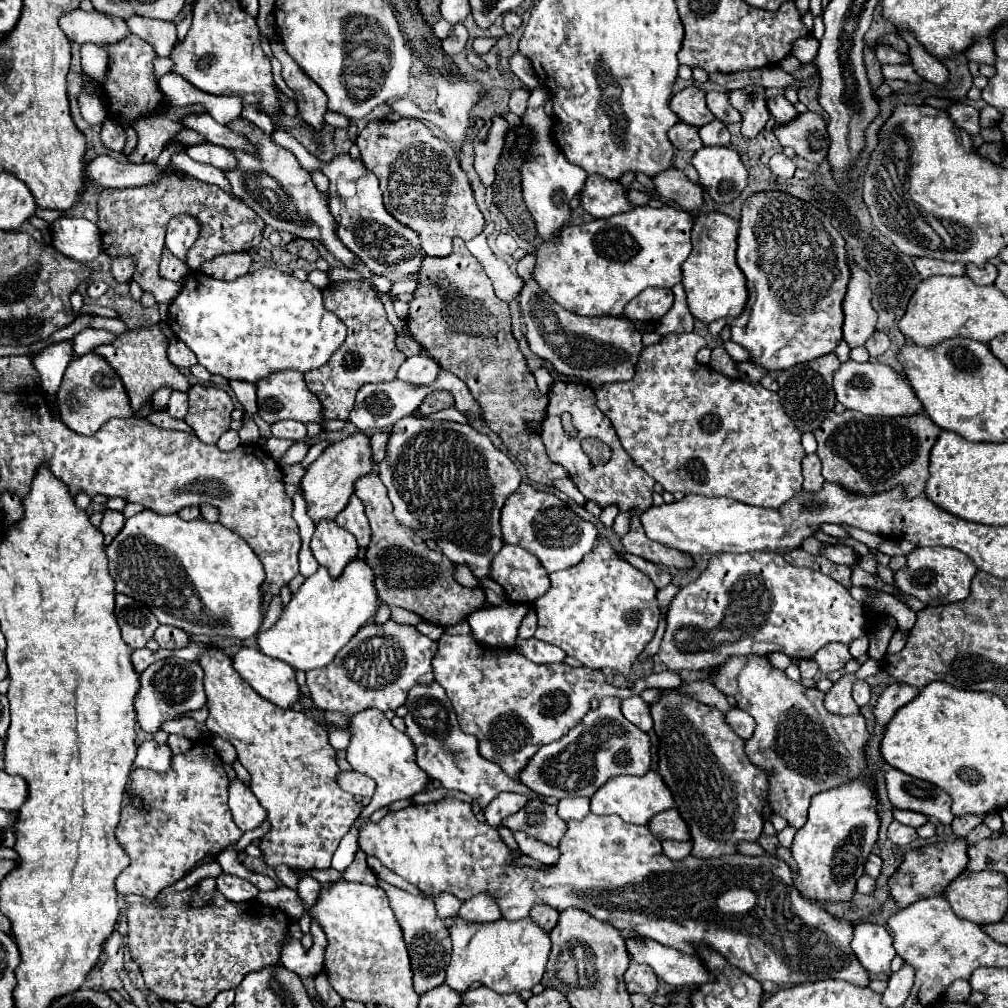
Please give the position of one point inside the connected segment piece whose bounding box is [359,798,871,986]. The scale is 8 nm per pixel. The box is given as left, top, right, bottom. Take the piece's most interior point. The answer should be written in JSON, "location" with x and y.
{"location":[747,908]}

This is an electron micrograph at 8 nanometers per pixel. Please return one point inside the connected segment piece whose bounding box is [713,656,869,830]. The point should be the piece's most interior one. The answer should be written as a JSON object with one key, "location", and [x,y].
{"location":[807,750]}

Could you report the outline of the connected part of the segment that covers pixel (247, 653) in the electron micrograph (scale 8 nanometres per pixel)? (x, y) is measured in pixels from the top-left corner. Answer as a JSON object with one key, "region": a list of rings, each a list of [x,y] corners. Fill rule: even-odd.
{"region":[[[241,648],[233,656],[235,670],[265,700],[279,708],[293,708],[299,700],[299,684],[295,670],[283,660],[261,654],[257,648]]]}

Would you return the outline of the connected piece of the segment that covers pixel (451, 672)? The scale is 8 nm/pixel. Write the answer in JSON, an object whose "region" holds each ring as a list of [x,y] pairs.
{"region":[[[443,634],[437,644],[433,674],[445,688],[463,732],[473,734],[479,740],[479,754],[499,764],[513,780],[517,780],[519,770],[541,746],[563,738],[583,720],[593,698],[617,696],[623,700],[648,688],[676,688],[683,683],[679,674],[666,670],[638,679],[632,689],[617,688],[605,680],[603,672],[585,666],[571,668],[563,662],[535,664],[523,658],[517,648],[491,650],[479,646],[473,636]]]}

